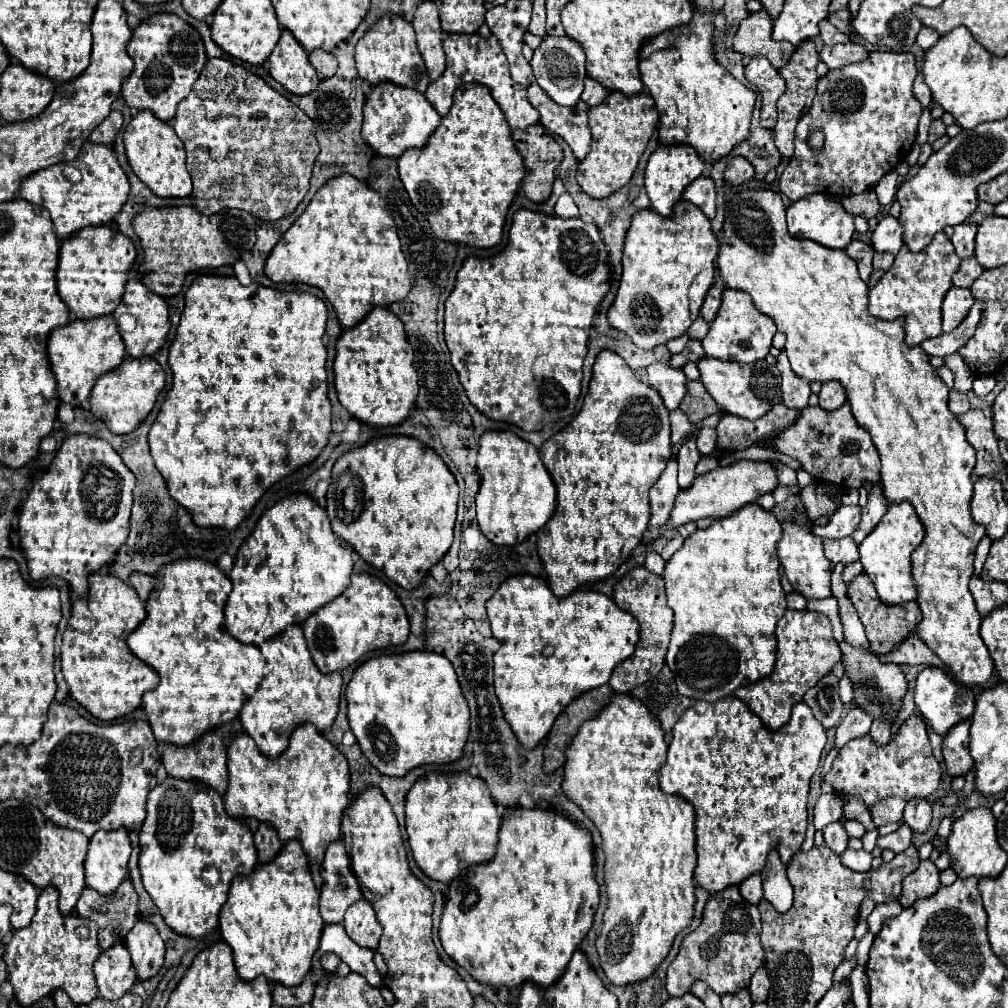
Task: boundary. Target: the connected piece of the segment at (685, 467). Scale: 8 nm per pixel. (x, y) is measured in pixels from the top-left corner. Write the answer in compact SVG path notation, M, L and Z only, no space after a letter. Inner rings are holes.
M688 438L680 452L678 452L678 484L680 484L680 490L686 490L692 486L696 474L694 474L694 468L700 460L700 452L696 448L696 442L694 438Z

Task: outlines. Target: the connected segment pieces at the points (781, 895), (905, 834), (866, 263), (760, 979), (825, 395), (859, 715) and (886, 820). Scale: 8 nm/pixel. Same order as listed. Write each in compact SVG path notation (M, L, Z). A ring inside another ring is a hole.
M770 852L760 878L764 886L764 900L768 900L776 912L788 912L792 906L792 888L786 880L786 866L782 864L778 852Z
M902 824L898 832L888 834L888 836L880 836L878 846L880 848L890 848L890 850L894 850L898 854L898 852L904 852L910 846L910 838L912 838L910 828L906 828L906 824Z
M854 240L854 242L846 248L846 254L848 254L852 260L856 260L856 264L858 264L858 274L860 274L860 278L868 284L868 276L870 276L870 272L872 272L874 248L868 246L868 244L864 244L864 242L860 242L860 240Z
M758 968L752 976L752 982L748 986L748 992L750 992L750 998L752 1002L764 1002L766 996L768 996L768 990L770 990L770 980L768 980L768 974L766 974L766 968Z
M830 380L830 382L822 384L822 390L820 390L818 396L820 396L818 406L824 408L824 410L836 410L846 402L844 388L836 380Z
M852 706L846 716L842 718L842 722L836 728L836 740L834 740L834 748L840 750L846 742L850 742L852 738L860 738L864 734L868 734L870 730L870 716L866 716L866 712L862 712L860 708Z
M886 798L886 800L878 800L876 804L872 804L868 808L872 822L876 828L890 824L890 822L900 822L902 820L902 812L904 812L904 800L898 798Z

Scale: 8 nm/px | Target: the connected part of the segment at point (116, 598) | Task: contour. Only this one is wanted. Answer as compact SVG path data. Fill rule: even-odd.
M96 572L88 578L88 584L90 584L88 598L76 600L72 604L72 618L68 622L68 628L62 640L62 672L68 682L70 694L76 698L78 704L82 704L88 710L90 716L98 720L116 720L134 712L140 706L142 694L148 690L154 690L160 682L158 674L148 664L138 660L126 644L128 634L134 632L144 622L146 604L138 598L138 594L134 592L134 588L130 588L128 582L116 580L116 576L112 574Z

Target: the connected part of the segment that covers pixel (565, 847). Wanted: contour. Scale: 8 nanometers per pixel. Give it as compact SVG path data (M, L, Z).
M516 808L510 810L508 818L502 820L500 826L500 842L498 842L498 852L496 858L488 864L478 864L472 866L464 876L460 876L458 880L454 880L448 888L448 900L444 906L444 914L442 914L442 922L440 922L440 942L444 952L458 964L462 966L466 972L470 972L470 976L474 980L478 980L480 984L486 986L506 986L506 988L514 988L520 986L524 982L534 982L540 988L546 988L550 984L554 984L566 970L570 956L574 950L578 950L580 942L584 940L584 936L588 934L588 930L592 928L594 922L594 912L600 904L600 886L596 882L596 874L594 869L594 854L592 838L588 830L578 828L572 820L568 820L566 816L562 816L558 810L524 810L524 808Z

